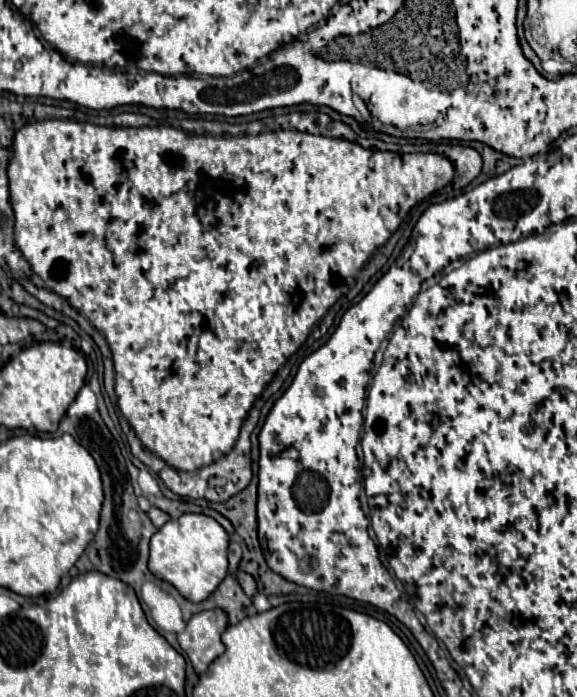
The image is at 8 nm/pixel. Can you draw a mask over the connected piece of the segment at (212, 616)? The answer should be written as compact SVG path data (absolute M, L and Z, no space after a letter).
M214 608L194 614L178 634L178 644L190 658L196 674L206 672L206 668L224 652L220 636L226 626L228 614L220 608Z

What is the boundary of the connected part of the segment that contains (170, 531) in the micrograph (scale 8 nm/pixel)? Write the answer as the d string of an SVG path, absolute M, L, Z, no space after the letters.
M182 514L180 518L166 522L152 536L148 568L158 578L170 582L184 598L202 602L228 574L226 550L228 534L214 518L206 514Z

